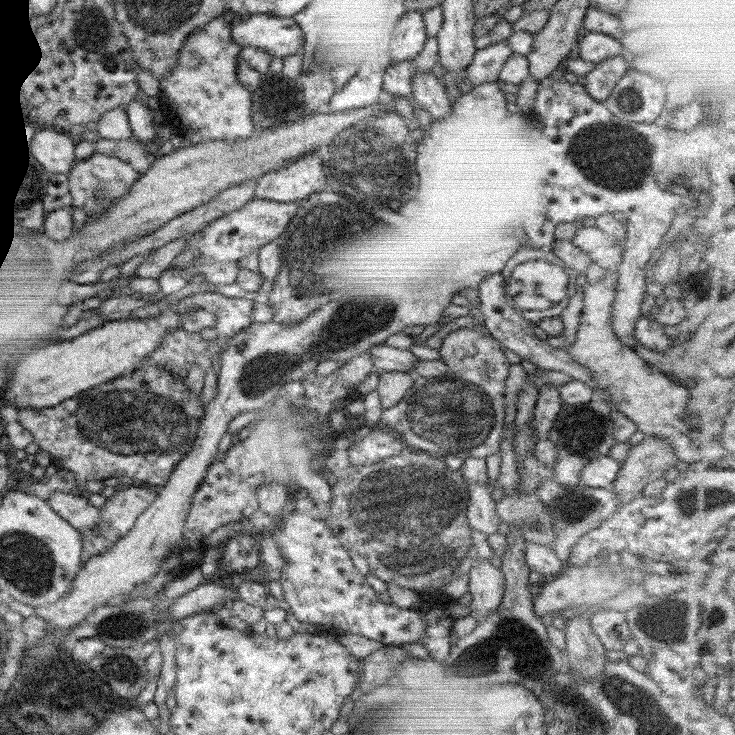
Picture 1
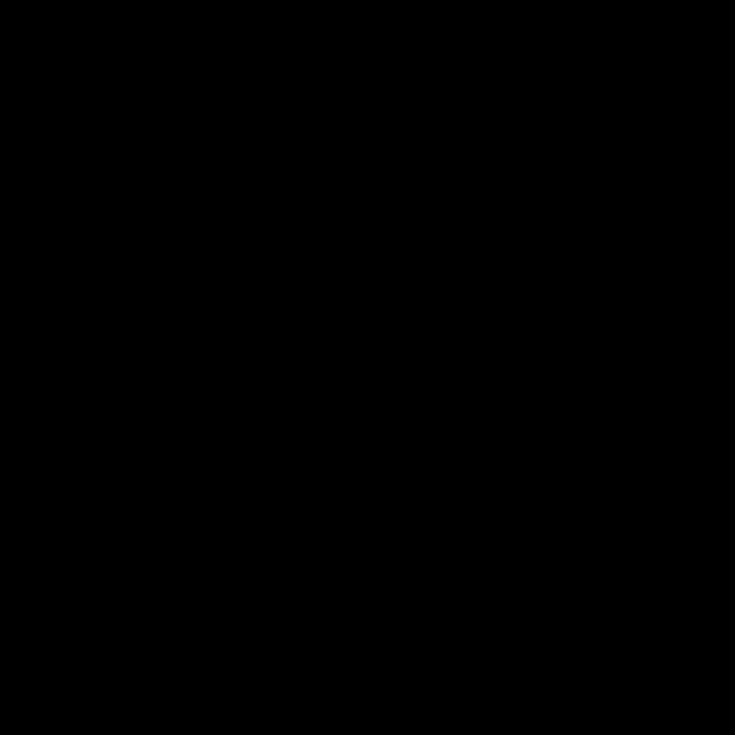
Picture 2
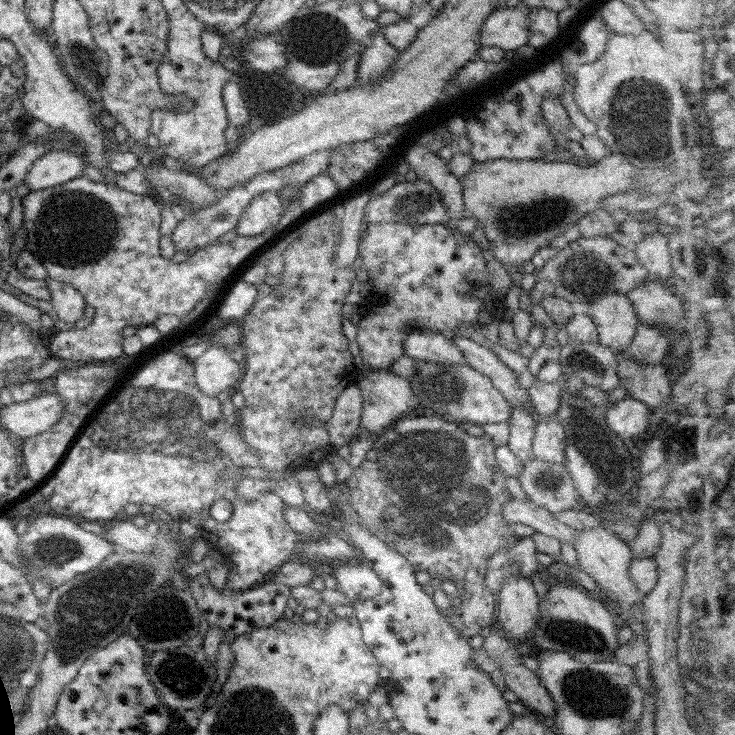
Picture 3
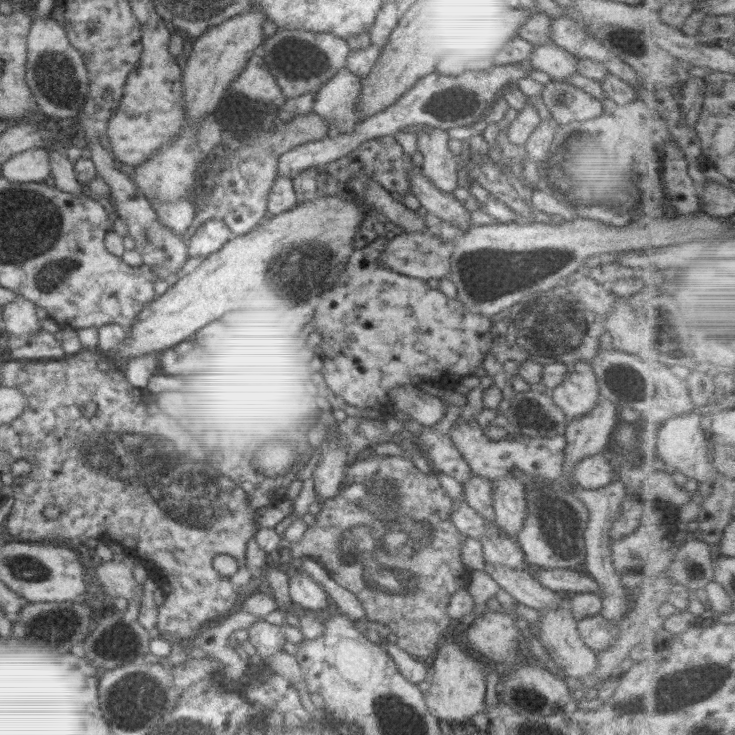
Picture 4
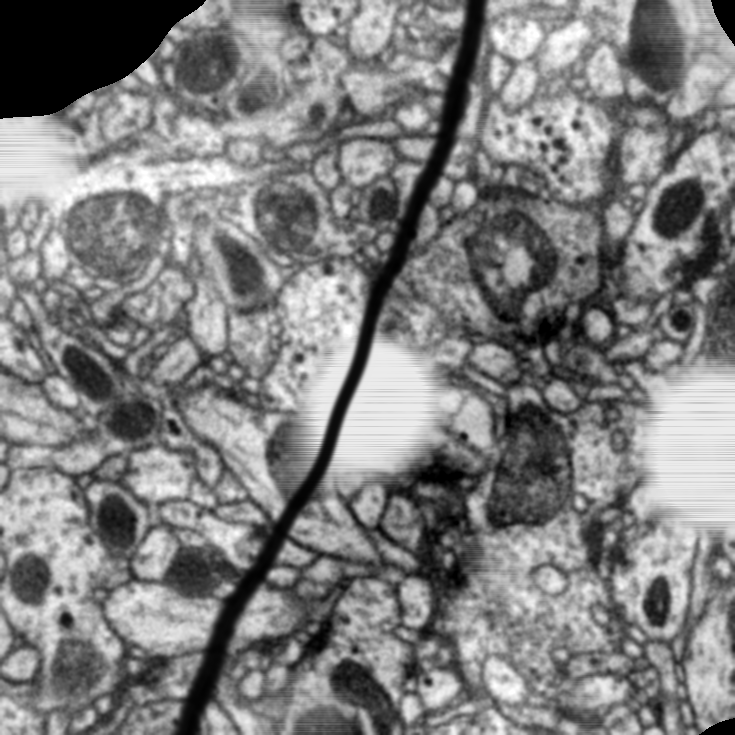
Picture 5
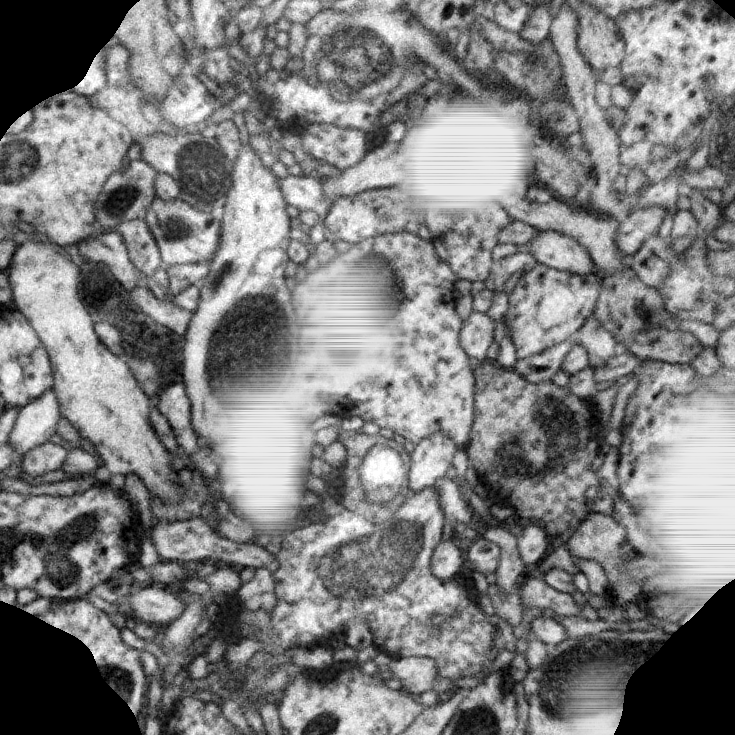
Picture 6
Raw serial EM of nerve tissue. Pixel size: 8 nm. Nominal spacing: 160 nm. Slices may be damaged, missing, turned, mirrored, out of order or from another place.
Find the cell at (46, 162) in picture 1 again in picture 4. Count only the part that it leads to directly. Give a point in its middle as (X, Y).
(32, 166)

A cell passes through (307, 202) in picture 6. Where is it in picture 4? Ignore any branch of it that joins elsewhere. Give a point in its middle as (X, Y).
(439, 167)

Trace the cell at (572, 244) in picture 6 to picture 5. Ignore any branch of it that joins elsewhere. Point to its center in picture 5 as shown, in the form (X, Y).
(362, 161)

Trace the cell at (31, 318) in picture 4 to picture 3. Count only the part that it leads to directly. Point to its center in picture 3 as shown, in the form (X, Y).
(68, 305)

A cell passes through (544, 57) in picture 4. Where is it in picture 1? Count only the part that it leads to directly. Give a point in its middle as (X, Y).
(593, 47)

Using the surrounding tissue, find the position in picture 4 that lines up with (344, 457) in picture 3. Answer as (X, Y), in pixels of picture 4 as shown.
(296, 497)

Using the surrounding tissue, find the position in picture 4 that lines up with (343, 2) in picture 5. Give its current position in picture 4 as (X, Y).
(734, 449)

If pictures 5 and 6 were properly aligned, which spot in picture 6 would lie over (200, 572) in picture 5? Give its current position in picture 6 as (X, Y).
(103, 300)

